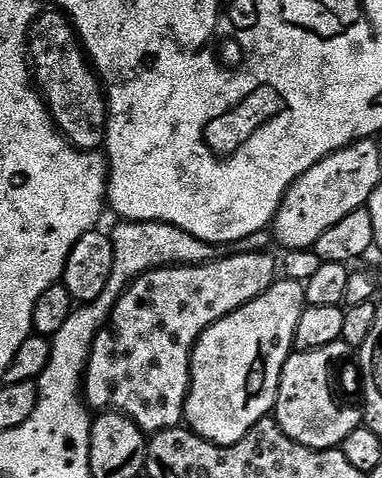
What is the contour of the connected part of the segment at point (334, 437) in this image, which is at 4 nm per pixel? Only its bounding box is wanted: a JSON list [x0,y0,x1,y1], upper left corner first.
[273,339,363,450]

